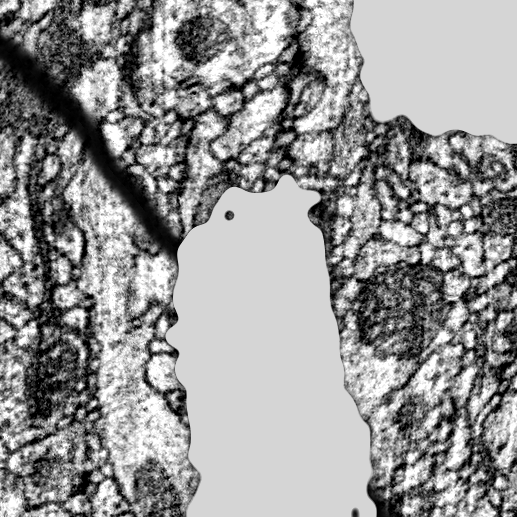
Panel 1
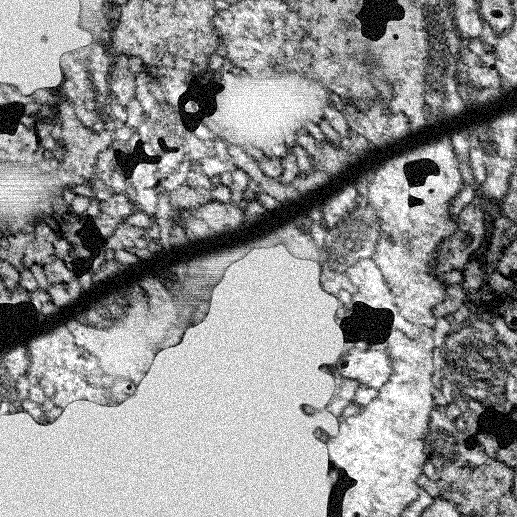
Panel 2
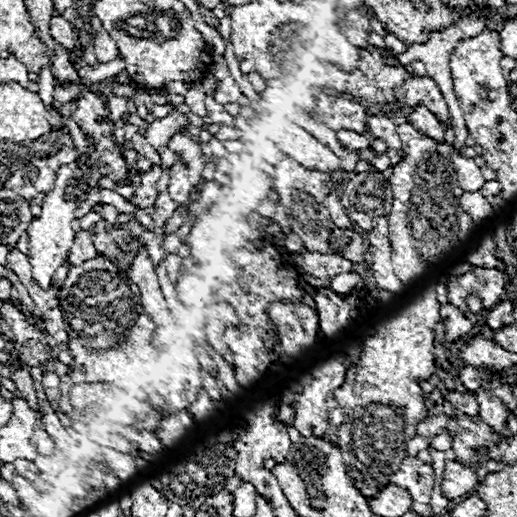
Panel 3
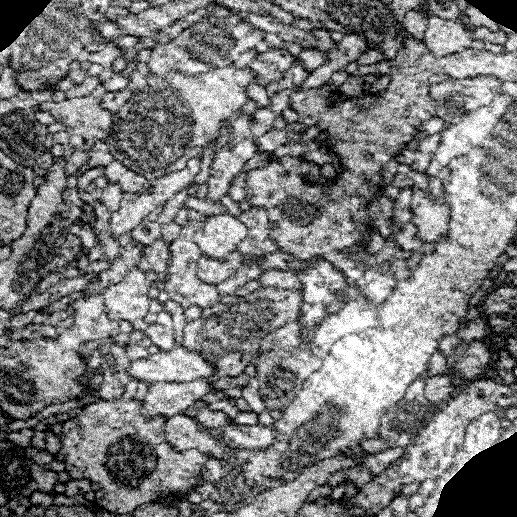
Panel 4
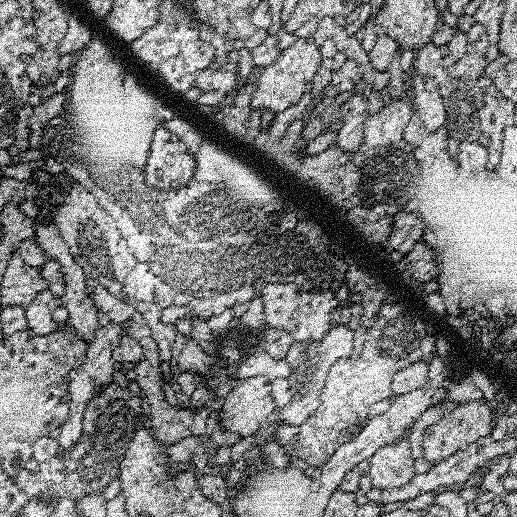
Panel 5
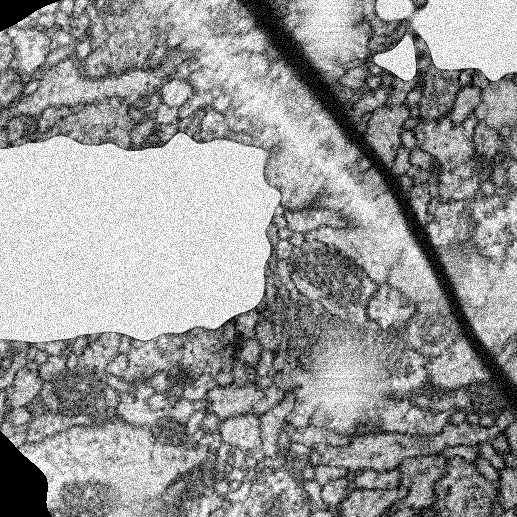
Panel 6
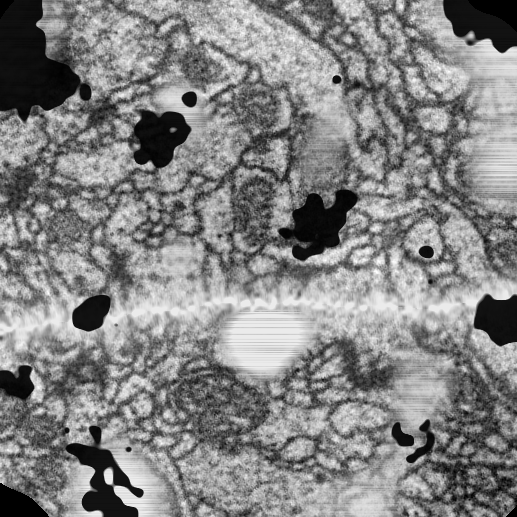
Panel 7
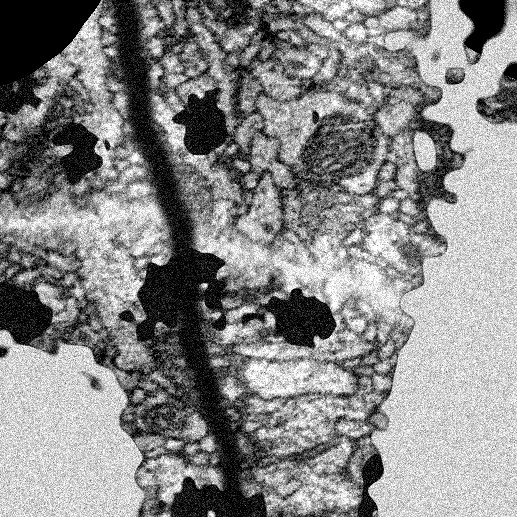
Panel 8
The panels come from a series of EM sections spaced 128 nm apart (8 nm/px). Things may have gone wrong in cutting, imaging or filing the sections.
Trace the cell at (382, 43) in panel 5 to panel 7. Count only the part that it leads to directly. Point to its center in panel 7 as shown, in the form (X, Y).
(2, 231)

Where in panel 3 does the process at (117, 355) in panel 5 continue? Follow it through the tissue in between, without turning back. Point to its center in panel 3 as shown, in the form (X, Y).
(310, 407)

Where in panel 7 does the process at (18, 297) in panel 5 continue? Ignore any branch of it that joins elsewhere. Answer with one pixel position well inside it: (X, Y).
(451, 81)

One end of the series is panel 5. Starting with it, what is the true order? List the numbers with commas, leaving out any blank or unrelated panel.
5, 6, 7, 2, 1, 4, 3, 8

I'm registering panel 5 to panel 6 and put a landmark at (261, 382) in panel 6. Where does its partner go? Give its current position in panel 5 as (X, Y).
(163, 324)

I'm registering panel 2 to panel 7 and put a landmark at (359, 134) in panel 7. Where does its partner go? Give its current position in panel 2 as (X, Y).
(416, 238)

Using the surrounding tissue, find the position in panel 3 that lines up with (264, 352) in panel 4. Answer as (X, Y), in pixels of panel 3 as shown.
(343, 203)

